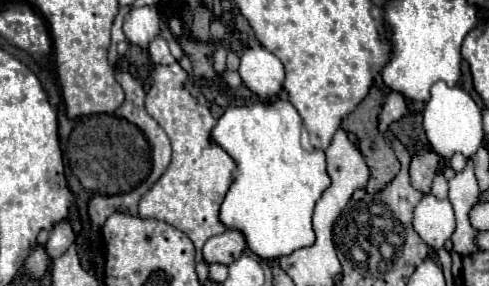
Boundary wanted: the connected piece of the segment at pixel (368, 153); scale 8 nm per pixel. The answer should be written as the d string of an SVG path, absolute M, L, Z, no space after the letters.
M373 86L369 96L357 106L357 110L353 114L349 114L345 120L343 120L343 128L347 132L353 132L359 140L359 150L361 154L365 156L365 162L369 166L369 182L367 182L367 192L369 194L375 194L379 192L383 186L387 186L387 182L391 182L391 178L395 178L395 174L399 172L399 160L395 156L395 152L391 150L391 146L387 144L385 136L377 130L377 116L379 116L379 104L381 104L381 92Z

